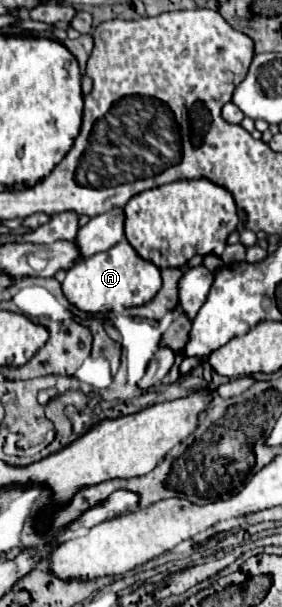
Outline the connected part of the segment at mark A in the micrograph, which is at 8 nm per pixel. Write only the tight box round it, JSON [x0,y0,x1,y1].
[61,240,161,314]

